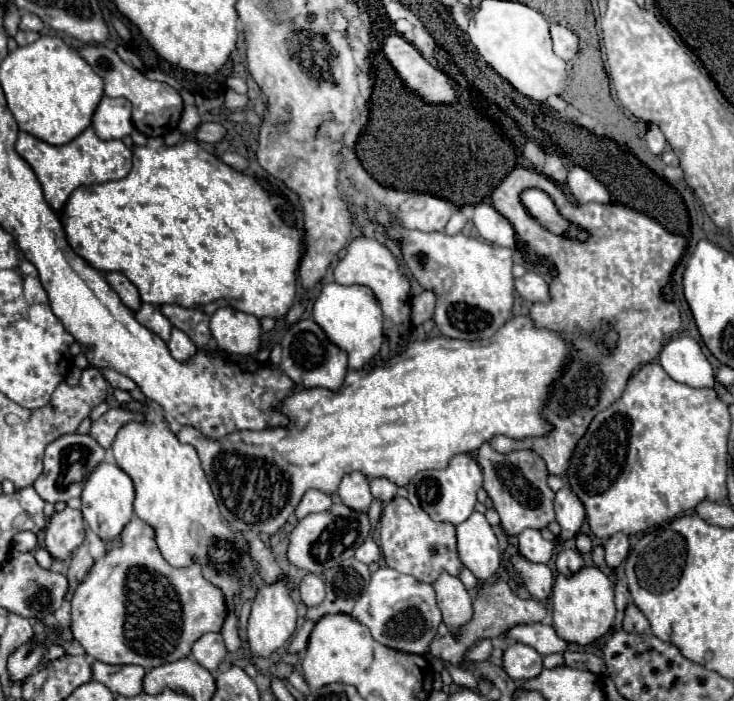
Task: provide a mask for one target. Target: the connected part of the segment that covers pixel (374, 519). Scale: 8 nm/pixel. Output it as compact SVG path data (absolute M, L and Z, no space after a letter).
M373 501L371 507L369 507L369 517L371 517L371 533L369 535L375 535L377 533L377 525L379 525L379 515L381 515L381 501Z

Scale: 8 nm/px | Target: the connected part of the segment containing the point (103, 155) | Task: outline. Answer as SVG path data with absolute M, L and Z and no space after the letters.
M87 127L75 141L71 141L67 145L59 145L59 147L49 145L49 143L41 141L41 139L29 135L29 133L19 133L15 149L31 165L31 169L35 171L35 175L37 175L37 179L41 183L45 201L57 213L63 211L69 195L77 187L127 177L127 173L131 171L131 157L133 157L131 149L121 139L101 141L91 127Z

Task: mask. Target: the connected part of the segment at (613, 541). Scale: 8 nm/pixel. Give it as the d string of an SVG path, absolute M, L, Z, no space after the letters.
M615 533L605 541L605 563L609 567L619 567L629 553L629 539L625 533Z

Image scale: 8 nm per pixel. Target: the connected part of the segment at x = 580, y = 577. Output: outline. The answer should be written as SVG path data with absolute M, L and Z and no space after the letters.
M583 567L571 577L557 575L551 593L551 613L553 629L561 639L575 645L593 645L597 639L605 637L615 621L615 601L613 583L597 567Z

